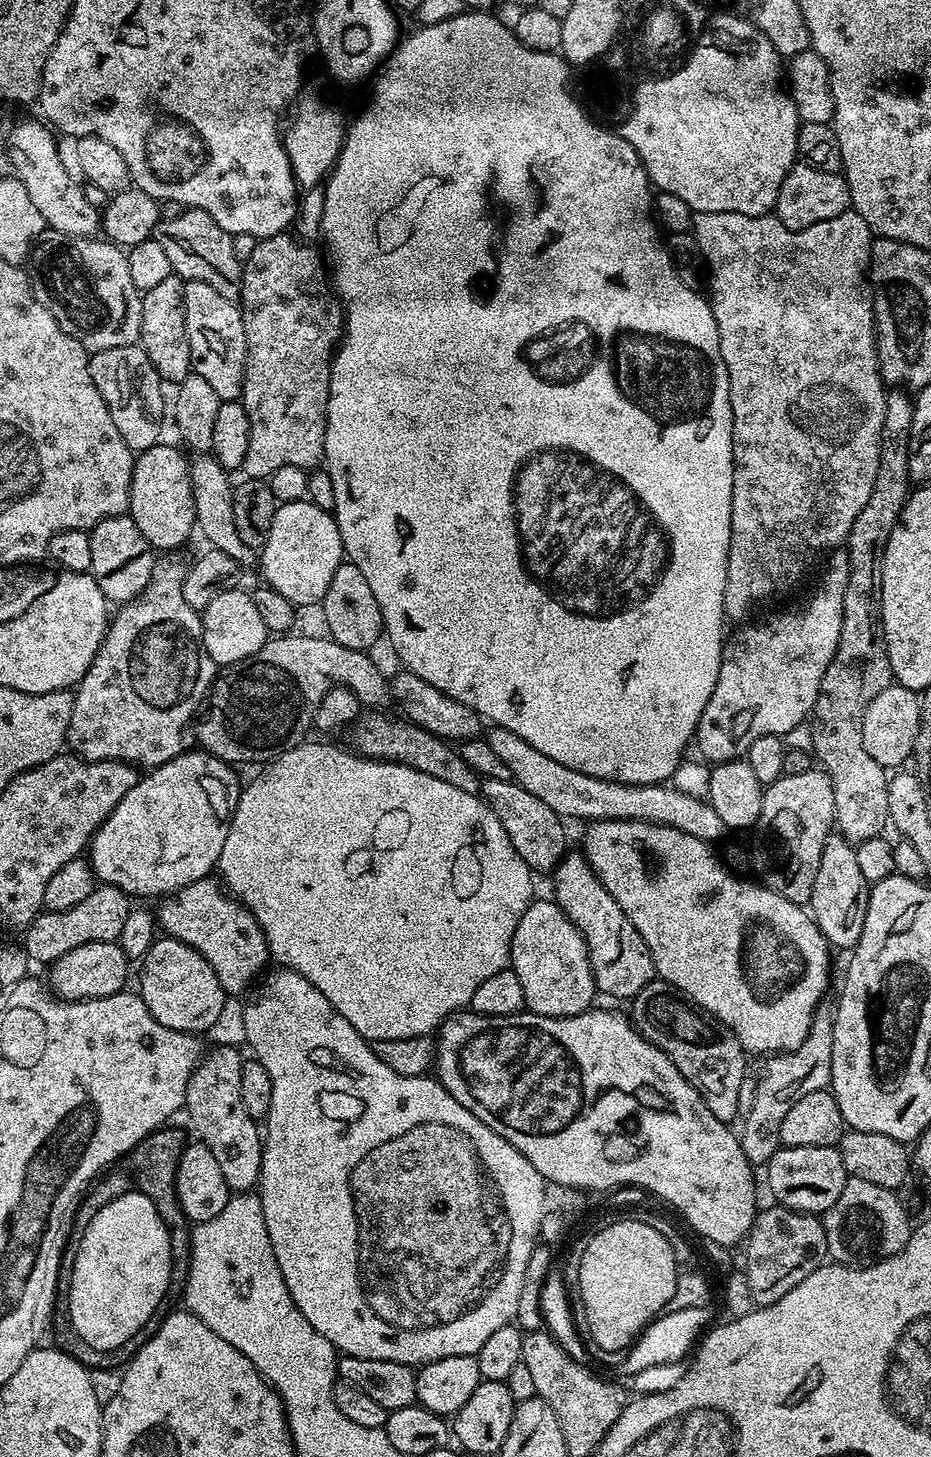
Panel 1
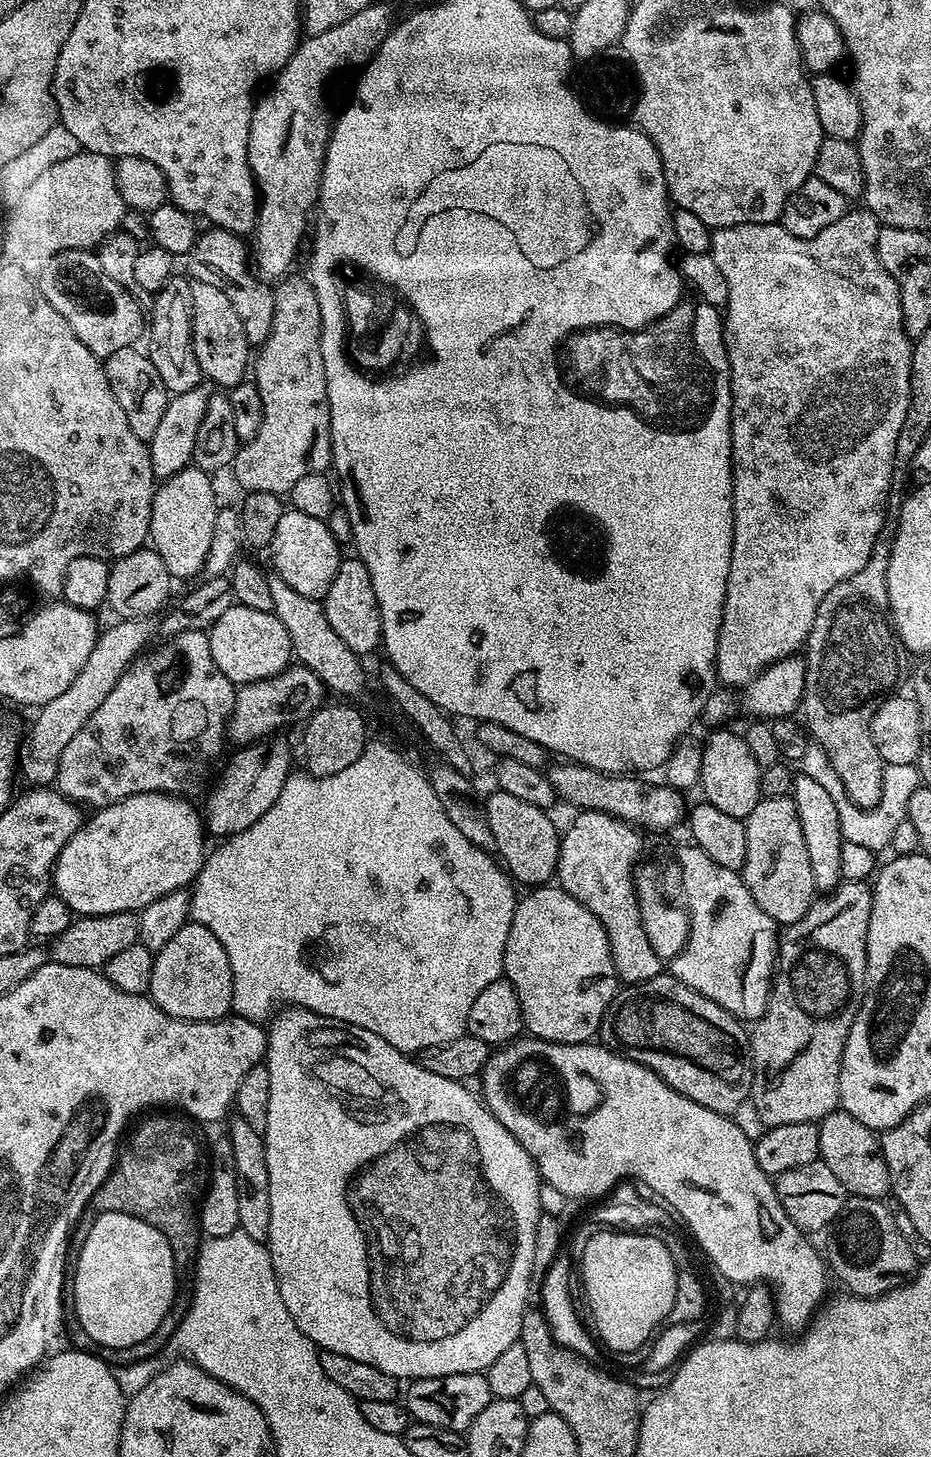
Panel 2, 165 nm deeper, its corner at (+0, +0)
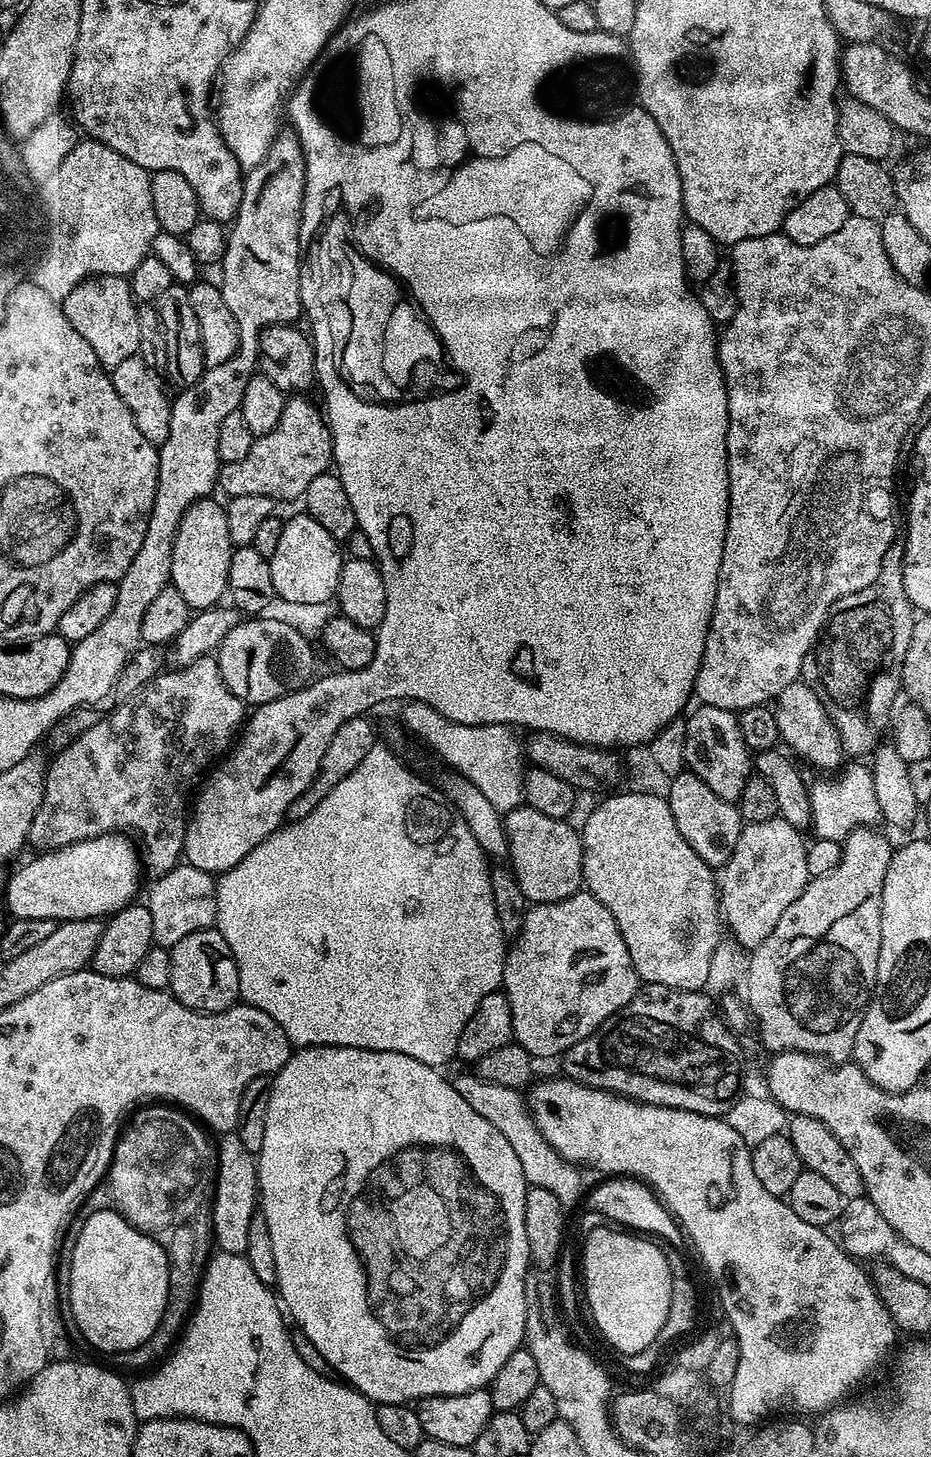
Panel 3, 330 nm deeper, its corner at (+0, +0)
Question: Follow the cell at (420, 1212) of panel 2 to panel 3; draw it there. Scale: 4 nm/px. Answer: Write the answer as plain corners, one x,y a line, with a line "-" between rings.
314,1046
313,1048
296,1048
286,1066
279,1068
271,1077
270,1107
266,1109
266,1134
262,1137
262,1146
258,1153
256,1173
260,1175
258,1208
266,1218
266,1226
270,1226
270,1238
274,1245
274,1266
276,1267
276,1283
279,1299
290,1317
291,1323
300,1328
318,1353
322,1354
329,1369
343,1383
371,1400
373,1404
412,1404
425,1400
428,1396
449,1396
450,1394
466,1394
479,1388
487,1389
492,1380
502,1370
502,1362
510,1358
524,1342
526,1326
526,1294
524,1283
530,1271
528,1247
526,1246
526,1194
530,1185
522,1174
522,1162
518,1162
518,1154
514,1154
510,1142
502,1138
498,1126
494,1126
487,1115
484,1116
435,1068
429,1064
418,1062
418,1058
409,1058
407,1054
383,1052
382,1050
362,1050
350,1046

